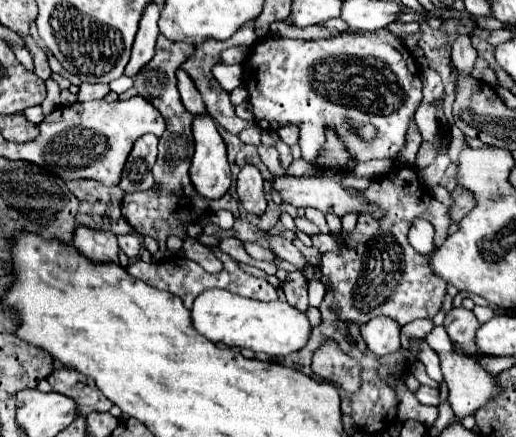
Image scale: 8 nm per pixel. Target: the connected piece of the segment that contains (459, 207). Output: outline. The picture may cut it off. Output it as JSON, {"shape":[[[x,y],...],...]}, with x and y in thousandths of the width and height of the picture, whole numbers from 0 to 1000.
{"shape":[[[884,426],[884,435],[876,435],[880,449],[880,471],[872,476],[872,494],[880,508],[888,508],[895,494],[903,494],[903,485],[911,485],[911,476],[919,476],[922,458],[915,439],[903,439],[895,426]]]}

